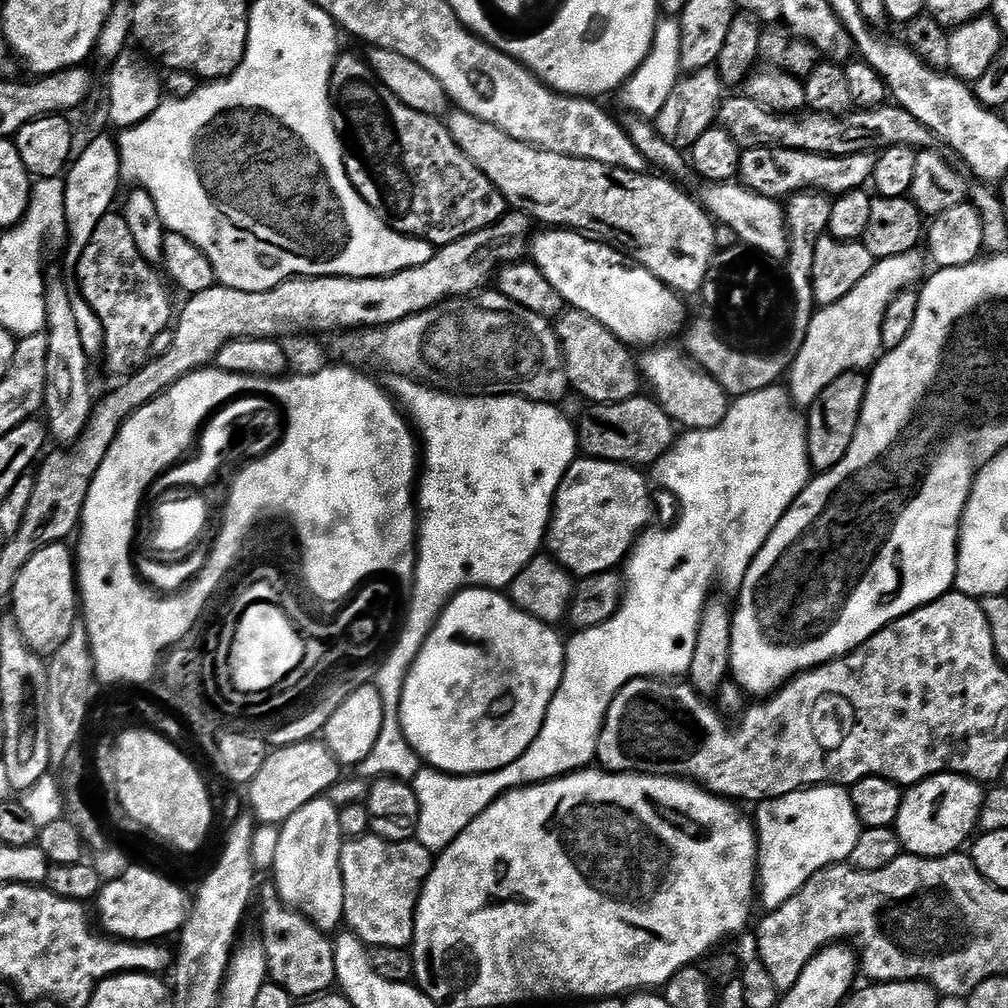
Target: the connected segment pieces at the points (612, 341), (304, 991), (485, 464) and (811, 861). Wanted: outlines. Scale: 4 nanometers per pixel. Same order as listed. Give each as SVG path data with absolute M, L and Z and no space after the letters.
M565 311L558 320L560 347L564 349L564 364L568 367L568 378L573 389L576 388L592 400L593 405L617 404L641 395L642 372L638 360L631 356L629 345L620 339L602 322L590 318L584 312Z
M275 883L261 887L258 900L264 903L264 913L260 916L260 928L264 931L262 943L268 959L268 974L271 983L282 986L297 1001L306 1000L329 991L336 984L334 966L334 944L329 933L310 922L301 912L284 903Z
M393 375L392 381L386 384L387 391L398 401L399 407L406 413L409 421L414 425L415 431L422 439L422 475L418 480L418 555L416 558L416 575L412 581L410 595L412 601L406 607L404 617L404 629L400 631L398 643L393 645L393 649L379 669L374 681L374 685L379 690L384 702L384 724L382 732L374 750L366 760L358 765L358 774L361 779L377 780L383 777L392 777L405 782L411 782L410 787L416 792L417 800L420 803L420 818L417 822L415 839L423 848L428 849L433 854L439 854L447 850L455 840L467 832L476 819L483 814L500 796L505 792L512 792L515 788L527 788L529 784L545 784L548 780L556 780L559 776L567 776L569 772L579 772L587 769L589 765L597 759L599 753L600 735L604 729L604 719L608 716L610 706L614 698L621 690L630 683L631 680L643 680L645 678L684 678L687 677L692 663L694 662L694 648L698 646L698 632L700 624L704 618L705 604L700 601L700 546L704 546L704 538L710 538L710 528L714 528L714 510L684 510L679 509L678 516L680 521L673 528L668 528L665 532L645 531L644 535L636 541L636 547L632 549L623 569L622 575L626 581L626 595L624 604L620 607L620 612L610 622L602 626L585 628L577 631L576 637L566 644L566 657L564 663L564 678L560 683L560 689L552 699L552 705L548 711L548 717L544 719L542 730L538 734L536 741L528 747L526 754L522 754L510 766L503 768L501 772L487 772L477 776L451 776L448 772L439 772L436 768L424 766L420 756L410 746L401 728L401 696L405 688L405 682L412 669L420 648L423 647L428 636L432 633L432 628L440 621L440 616L444 613L444 608L454 599L459 592L466 588L491 588L493 590L507 589L522 574L527 566L536 556L541 555L543 546L550 536L552 527L552 513L556 506L556 495L560 493L560 487L564 485L564 479L568 476L572 464L578 458L576 444L578 448L578 428L575 428L562 413L556 404L542 404L539 400L527 400L525 396L457 396L454 392L445 392L439 388L433 388L419 380L414 380L410 376Z
M817 784L815 788L803 788L782 798L761 800L755 808L756 840L760 844L758 896L762 908L764 904L765 913L776 912L786 906L786 902L790 902L790 898L794 898L802 886L812 881L814 874L833 868L835 864L851 861L862 835L862 825L854 808L851 791L838 784Z

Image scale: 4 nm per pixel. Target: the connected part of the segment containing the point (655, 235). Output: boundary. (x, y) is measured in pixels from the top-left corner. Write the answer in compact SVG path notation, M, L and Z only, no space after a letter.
M459 110L449 111L446 123L466 158L494 182L513 209L525 212L533 221L541 220L541 225L579 230L611 242L677 294L688 297L703 293L708 271L718 255L717 225L699 199L691 200L679 183L660 174L631 172L535 148Z

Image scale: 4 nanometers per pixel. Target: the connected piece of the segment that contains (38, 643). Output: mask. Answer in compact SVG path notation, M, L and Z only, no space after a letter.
M67 543L51 544L38 550L18 574L10 597L10 612L18 622L18 630L22 630L22 638L45 658L64 645L78 622L78 564L73 549L71 552L68 547Z

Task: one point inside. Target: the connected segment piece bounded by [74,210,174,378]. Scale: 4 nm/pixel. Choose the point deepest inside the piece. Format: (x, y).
(132, 302)

